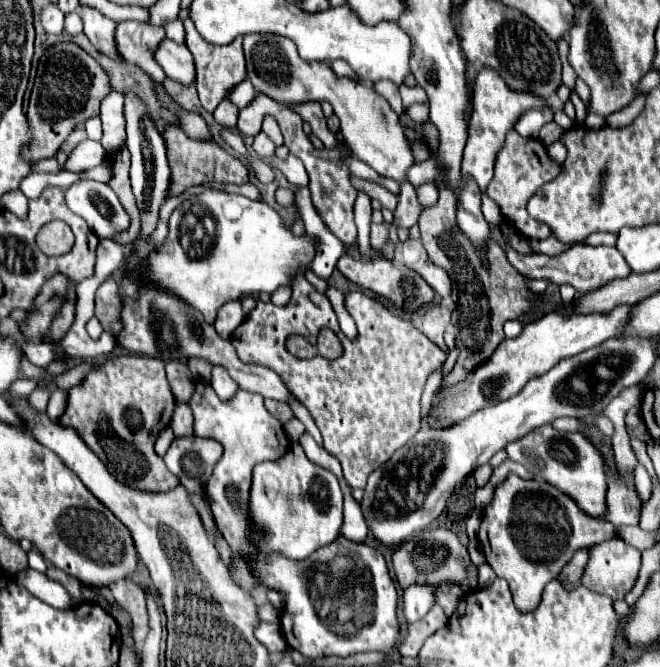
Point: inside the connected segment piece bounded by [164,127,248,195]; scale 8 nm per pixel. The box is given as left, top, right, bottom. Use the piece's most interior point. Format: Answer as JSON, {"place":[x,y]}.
{"place":[192,162]}

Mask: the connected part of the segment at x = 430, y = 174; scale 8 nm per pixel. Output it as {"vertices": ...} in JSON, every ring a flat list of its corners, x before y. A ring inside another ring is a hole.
{"vertices":[[432,157,426,163,412,165,410,171,406,173,406,181,410,181,414,187,422,183,430,183,430,179,434,179,434,159]]}

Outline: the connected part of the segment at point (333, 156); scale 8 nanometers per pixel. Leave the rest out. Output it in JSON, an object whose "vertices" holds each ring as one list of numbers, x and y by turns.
{"vertices":[[258,95,246,109,240,111,240,117,238,117,238,131,242,135,258,135,260,127,262,127,262,121,264,117,270,115,278,121,280,129,282,129,282,135,284,135,284,145,290,149,292,155,296,155,304,167,306,167,306,173,310,177,310,183,308,183,308,189,310,189,310,195,312,195,312,203,314,203,314,209,316,213,322,217,324,225,346,245,350,243,356,243,356,225,354,225,354,213,352,213,352,207,354,207,354,201,356,201,356,195,358,195,358,189,352,185,350,177,350,169,346,165,346,157,350,155,346,143,344,143,344,137,342,133,338,131,336,133,336,141,338,145,334,149,326,149,326,153,320,153,318,149,314,149,314,145,310,143,310,139,306,137,306,133,302,131,302,119,298,119,298,115,294,115,294,111,290,111,286,105,266,97,266,95]]}

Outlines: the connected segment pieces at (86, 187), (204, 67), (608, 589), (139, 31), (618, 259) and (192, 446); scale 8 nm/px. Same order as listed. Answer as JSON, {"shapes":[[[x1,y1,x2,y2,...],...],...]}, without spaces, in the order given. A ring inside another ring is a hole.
{"shapes":[[[78,179,66,189,64,199,70,211,80,215,100,239,110,239,130,225,126,211,106,183]],[[184,19,184,27,186,27,186,47,194,55,194,65,196,65,196,91,202,107,212,113,218,107,218,103,228,97,230,89,246,79,242,37,236,37,234,43,228,43,228,45,212,45,198,35,192,19]],[[608,539,604,543,598,543,590,547,590,557,582,573,582,585,588,587,594,593,606,595,610,599,624,599,624,595,634,587,638,571,640,571,640,559,642,553,630,545,626,545,622,539]],[[120,21,114,31,114,41,116,41,116,51,118,55,142,67,152,79,162,83,166,79,164,71,150,59,150,51,164,39,164,31,158,25,150,23,140,23,140,21]],[[574,245,566,249,564,253,560,253,558,257,542,257,542,255,526,257,526,255,516,253,512,247,506,247,506,255,508,255,510,265,524,277,544,279,554,285,572,285,578,293,594,291,602,287,602,283,610,283,610,279,622,279,630,275,630,267,626,259,620,255,620,251,616,247,606,247,606,245,598,245,598,247]],[[182,437,174,439,164,455,164,463,188,493,202,493,214,463,222,457,222,445,214,439]]]}

